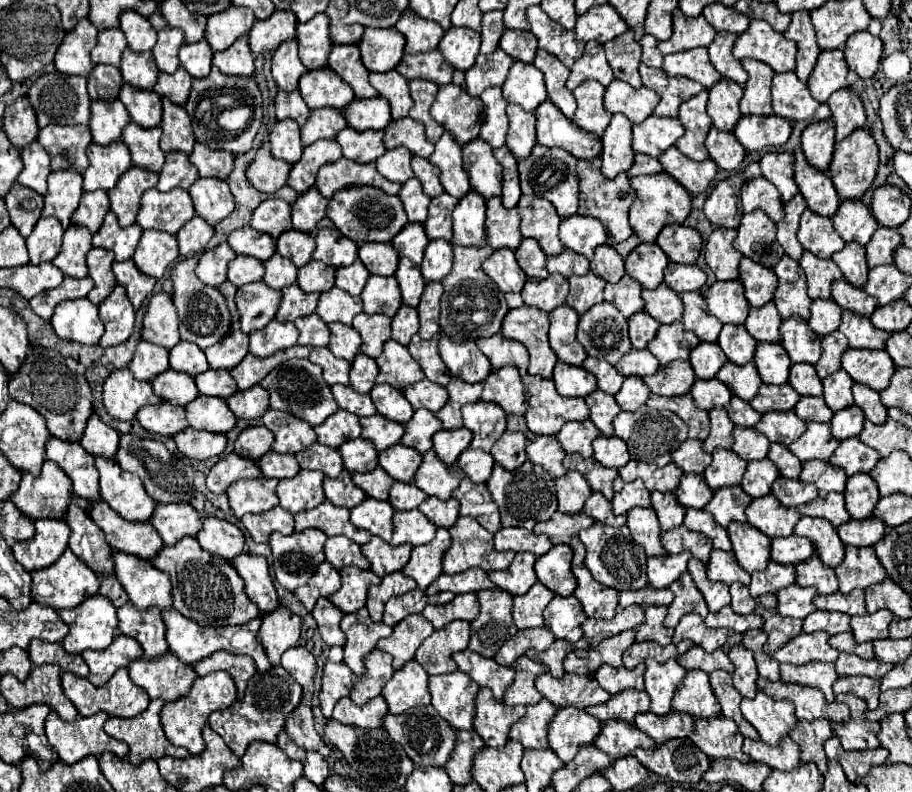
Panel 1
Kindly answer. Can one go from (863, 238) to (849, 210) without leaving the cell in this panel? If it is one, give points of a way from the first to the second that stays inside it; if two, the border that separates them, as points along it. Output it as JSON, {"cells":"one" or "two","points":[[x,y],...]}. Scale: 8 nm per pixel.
{"cells":"one","points":[[869,223]]}

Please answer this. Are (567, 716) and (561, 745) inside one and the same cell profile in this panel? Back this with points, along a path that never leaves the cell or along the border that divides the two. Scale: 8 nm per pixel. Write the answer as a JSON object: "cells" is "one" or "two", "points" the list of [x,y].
{"cells":"one","points":[[557,730]]}

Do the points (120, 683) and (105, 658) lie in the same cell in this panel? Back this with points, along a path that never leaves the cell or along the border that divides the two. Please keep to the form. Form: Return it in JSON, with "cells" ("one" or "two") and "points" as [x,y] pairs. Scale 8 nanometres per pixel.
{"cells":"two","points":[[87,678],[92,685],[101,687],[110,681],[118,669],[122,667],[127,668]]}

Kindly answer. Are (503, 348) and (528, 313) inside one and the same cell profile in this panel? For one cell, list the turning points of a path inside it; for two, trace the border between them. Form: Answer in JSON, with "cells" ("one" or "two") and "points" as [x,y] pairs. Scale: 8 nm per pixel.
{"cells":"two","points":[[501,332],[504,337],[520,341],[520,343],[523,343],[524,347],[526,347],[526,349],[528,350],[529,365],[527,368],[527,374]]}

